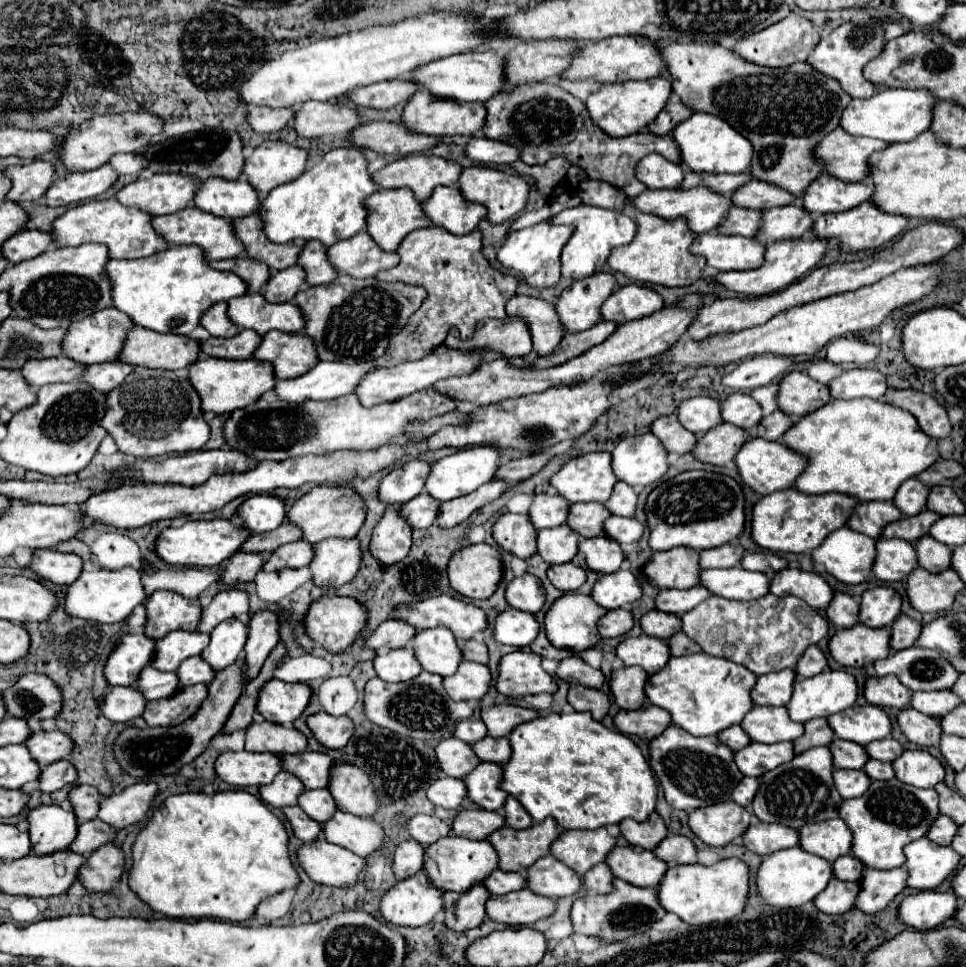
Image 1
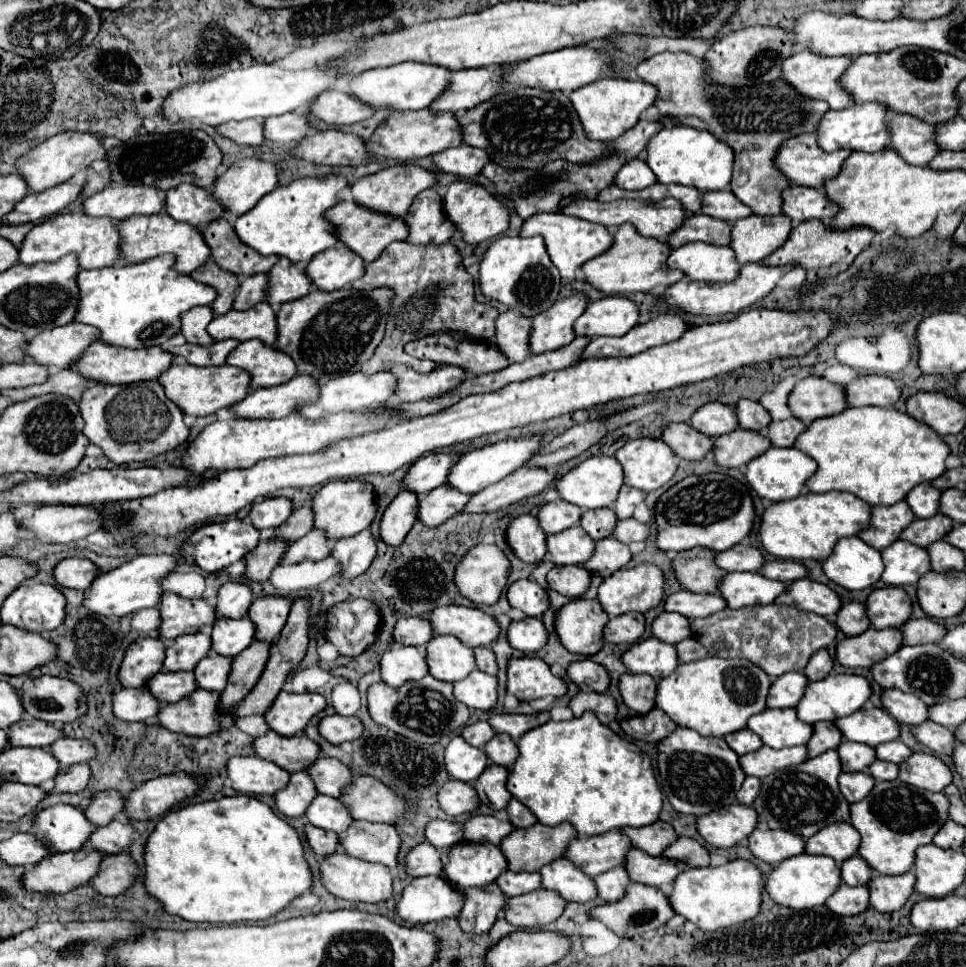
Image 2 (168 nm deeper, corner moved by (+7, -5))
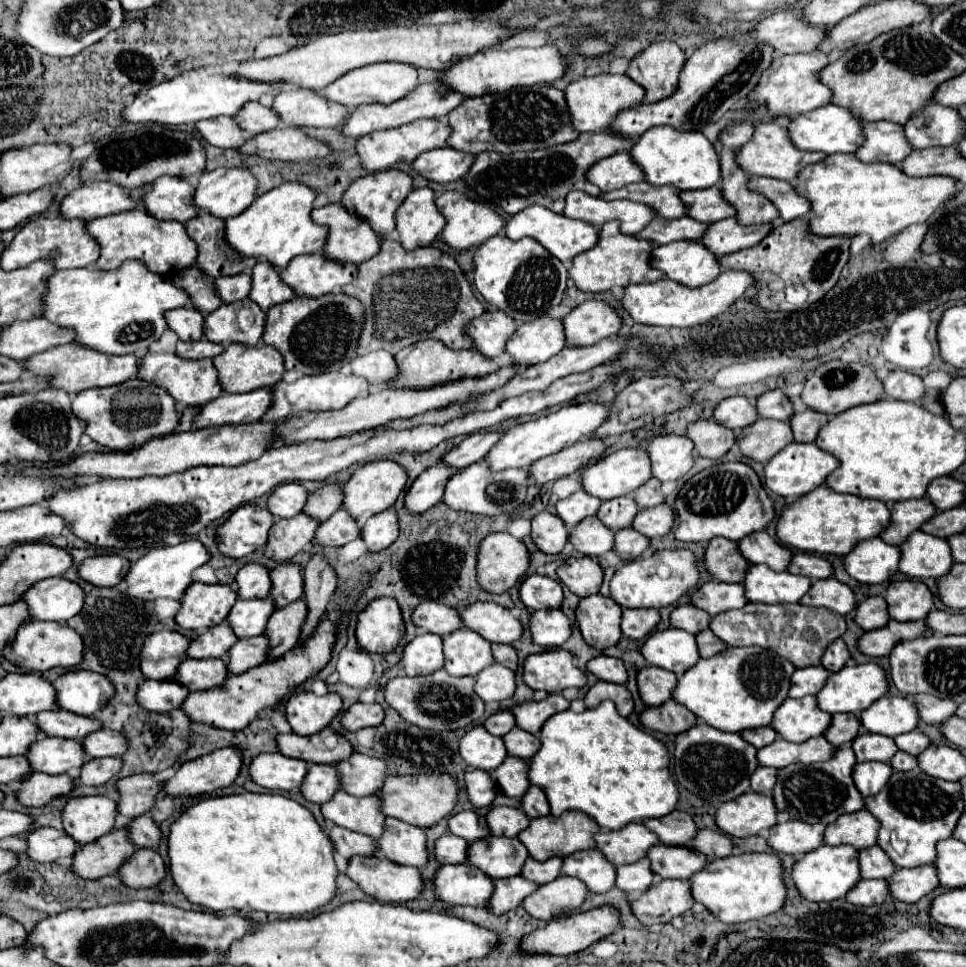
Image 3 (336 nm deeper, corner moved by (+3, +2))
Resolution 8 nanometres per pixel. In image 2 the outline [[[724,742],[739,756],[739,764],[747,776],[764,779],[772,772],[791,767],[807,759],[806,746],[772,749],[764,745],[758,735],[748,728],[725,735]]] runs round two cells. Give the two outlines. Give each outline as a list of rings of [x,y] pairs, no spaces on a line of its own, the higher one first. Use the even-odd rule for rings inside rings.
[[[748,728],[739,729],[739,731],[725,735],[723,738],[728,747],[736,752],[738,756],[756,751],[763,744],[758,735],[749,731]]]
[[[762,744],[758,750],[739,756],[739,764],[742,772],[747,776],[764,779],[772,772],[797,765],[806,759],[806,746],[783,747],[776,750]]]

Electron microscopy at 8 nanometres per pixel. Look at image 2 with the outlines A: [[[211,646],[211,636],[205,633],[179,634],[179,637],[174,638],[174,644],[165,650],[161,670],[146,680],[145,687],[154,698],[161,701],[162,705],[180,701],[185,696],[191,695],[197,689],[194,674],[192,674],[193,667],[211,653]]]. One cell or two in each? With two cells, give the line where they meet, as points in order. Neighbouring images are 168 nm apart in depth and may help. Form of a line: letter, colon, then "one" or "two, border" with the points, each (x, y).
A: two, border (161, 670), (176, 671), (191, 671)

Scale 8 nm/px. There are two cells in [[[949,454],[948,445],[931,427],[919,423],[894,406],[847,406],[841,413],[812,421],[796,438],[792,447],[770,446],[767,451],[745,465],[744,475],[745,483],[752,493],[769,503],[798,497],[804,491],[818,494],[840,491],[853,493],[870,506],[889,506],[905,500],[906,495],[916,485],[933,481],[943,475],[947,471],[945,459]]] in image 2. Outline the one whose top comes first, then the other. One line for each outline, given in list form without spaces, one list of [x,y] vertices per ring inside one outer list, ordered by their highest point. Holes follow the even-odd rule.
[[[847,406],[841,413],[812,421],[796,438],[793,447],[812,457],[818,464],[814,475],[806,480],[805,491],[818,494],[832,491],[853,493],[870,506],[895,505],[905,500],[916,485],[933,481],[947,471],[945,459],[950,454],[948,445],[931,427],[919,423],[894,406]]]
[[[770,446],[767,451],[754,457],[745,465],[745,483],[752,493],[769,503],[785,501],[803,494],[806,480],[814,475],[817,467],[818,464],[812,457],[793,446],[790,448]]]

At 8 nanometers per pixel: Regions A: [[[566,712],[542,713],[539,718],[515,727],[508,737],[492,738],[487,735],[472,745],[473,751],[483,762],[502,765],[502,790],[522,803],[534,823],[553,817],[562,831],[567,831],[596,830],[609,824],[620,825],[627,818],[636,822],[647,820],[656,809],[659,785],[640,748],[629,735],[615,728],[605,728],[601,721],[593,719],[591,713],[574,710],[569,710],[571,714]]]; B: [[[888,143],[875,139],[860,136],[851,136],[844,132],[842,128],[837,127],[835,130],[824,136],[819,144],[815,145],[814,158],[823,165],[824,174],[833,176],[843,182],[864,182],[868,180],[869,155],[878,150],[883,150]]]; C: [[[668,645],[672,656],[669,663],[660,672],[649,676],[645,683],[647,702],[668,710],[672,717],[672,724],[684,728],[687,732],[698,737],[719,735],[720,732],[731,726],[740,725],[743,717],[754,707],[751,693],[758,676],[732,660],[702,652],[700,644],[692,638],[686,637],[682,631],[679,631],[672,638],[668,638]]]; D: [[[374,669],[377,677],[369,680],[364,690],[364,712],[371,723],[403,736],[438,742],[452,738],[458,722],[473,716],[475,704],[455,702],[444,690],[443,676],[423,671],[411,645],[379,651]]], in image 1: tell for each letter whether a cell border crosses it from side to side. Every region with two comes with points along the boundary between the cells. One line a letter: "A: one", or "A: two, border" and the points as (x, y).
A: two, border (508, 737), (511, 749), (510, 757), (502, 765)
B: one
C: two, border (701, 651), (686, 655), (672, 657)
D: two, border (422, 671), (410, 679), (395, 682), (377, 677)

